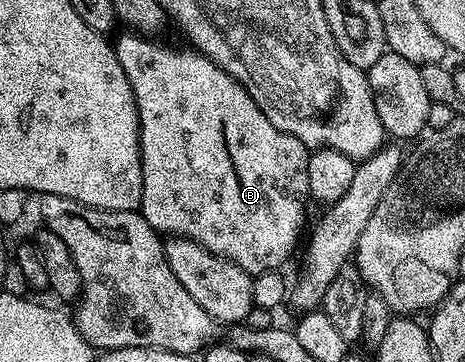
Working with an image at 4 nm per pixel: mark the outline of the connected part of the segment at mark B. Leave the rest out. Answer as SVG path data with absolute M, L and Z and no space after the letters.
M125 31L113 50L119 59L119 67L123 67L123 75L131 83L131 91L135 95L135 107L139 111L139 143L141 144L141 170L143 171L143 191L141 192L140 214L144 221L159 235L186 237L199 243L207 251L219 255L228 261L234 261L243 271L251 275L280 270L281 264L288 259L297 245L297 236L301 233L301 224L305 221L304 201L310 200L307 183L307 159L310 150L295 135L287 135L287 131L279 131L267 115L251 99L251 95L223 67L219 67L204 53L198 53L192 47L176 49L173 45L164 45L149 35L136 31Z

